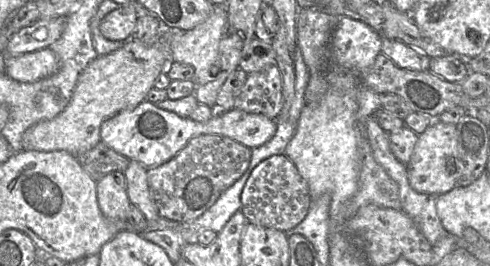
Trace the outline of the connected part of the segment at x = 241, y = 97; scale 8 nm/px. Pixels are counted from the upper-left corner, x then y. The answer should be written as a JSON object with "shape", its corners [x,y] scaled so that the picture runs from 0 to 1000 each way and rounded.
{"shape":[[[563,241],[533,267],[504,278],[502,305],[480,361],[478,406],[506,425],[541,432],[563,447],[578,398],[573,278]]]}

